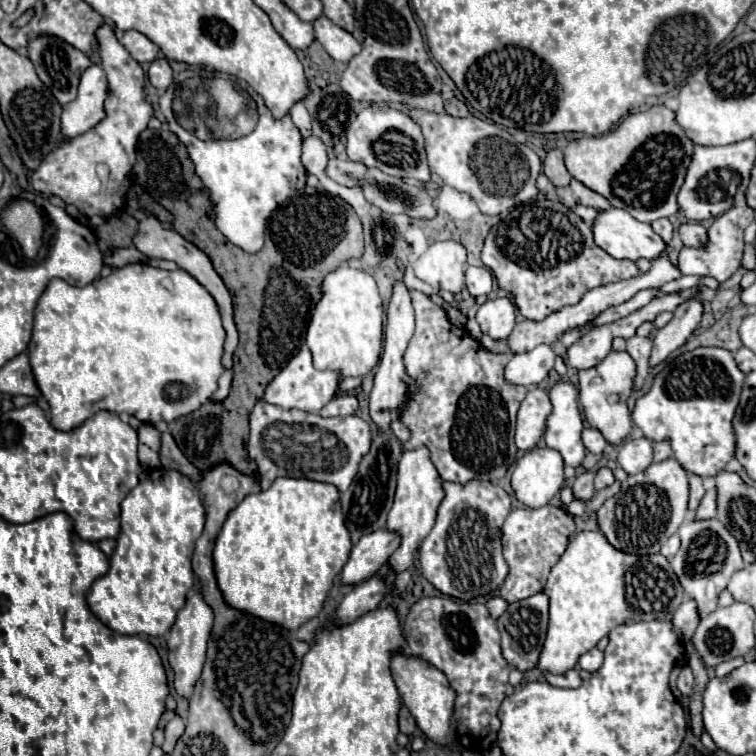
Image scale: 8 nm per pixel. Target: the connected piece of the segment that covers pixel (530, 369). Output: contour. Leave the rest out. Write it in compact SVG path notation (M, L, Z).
M537 346L531 352L511 356L505 366L505 382L519 386L539 386L551 372L555 352L551 346Z

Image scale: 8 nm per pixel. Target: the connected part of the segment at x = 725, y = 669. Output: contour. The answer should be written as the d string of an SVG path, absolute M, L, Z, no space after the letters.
M742 657L733 658L731 660L722 662L715 668L715 675L717 677L724 677L731 673L734 669L742 666L745 660Z

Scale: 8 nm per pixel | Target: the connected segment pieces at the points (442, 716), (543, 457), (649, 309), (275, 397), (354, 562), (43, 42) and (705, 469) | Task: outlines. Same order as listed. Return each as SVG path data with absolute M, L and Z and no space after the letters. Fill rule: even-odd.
M397 652L391 656L391 674L397 684L397 690L401 694L403 704L413 714L417 726L423 730L425 736L429 736L433 742L455 742L455 726L453 726L453 688L449 686L445 674L435 668L433 664L425 662L419 656Z
M545 446L525 452L511 474L511 488L517 500L529 508L545 506L563 488L563 462L557 450Z
M661 294L649 306L645 306L617 322L591 328L573 346L567 348L567 364L573 366L575 370L587 370L587 368L597 366L611 352L613 338L621 336L627 340L627 338L635 336L635 330L639 324L653 320L663 310L675 310L681 302L685 302L685 298L681 298L679 294Z
M303 346L293 360L285 366L285 370L281 370L267 386L263 400L267 400L269 404L281 406L281 408L297 408L303 412L319 412L321 406L325 406L327 402L331 402L337 396L337 382L339 382L339 374L331 372L331 370L317 370L311 362L311 352L307 346Z
M385 528L361 536L359 542L353 546L347 564L341 570L341 584L355 586L371 578L381 566L385 566L389 556L397 550L399 542L401 538Z
M41 34L41 36L33 38L33 40L29 40L27 52L29 52L29 60L35 66L37 76L41 78L41 82L45 82L45 86L51 88L53 96L61 102L61 106L73 102L73 98L77 98L79 78L81 78L83 70L91 66L87 54L81 52L81 50L77 50L77 48L73 48L65 40L61 40L57 36L47 36L47 34Z
M695 348L671 358L653 378L647 394L637 398L631 420L653 442L669 440L675 460L691 474L715 476L735 456L733 414L739 402L745 374L725 348Z

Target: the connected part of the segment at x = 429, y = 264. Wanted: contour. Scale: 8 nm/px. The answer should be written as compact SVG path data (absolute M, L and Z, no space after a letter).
M437 242L419 260L413 262L415 276L431 288L457 294L465 288L463 266L467 262L465 248L459 242Z

